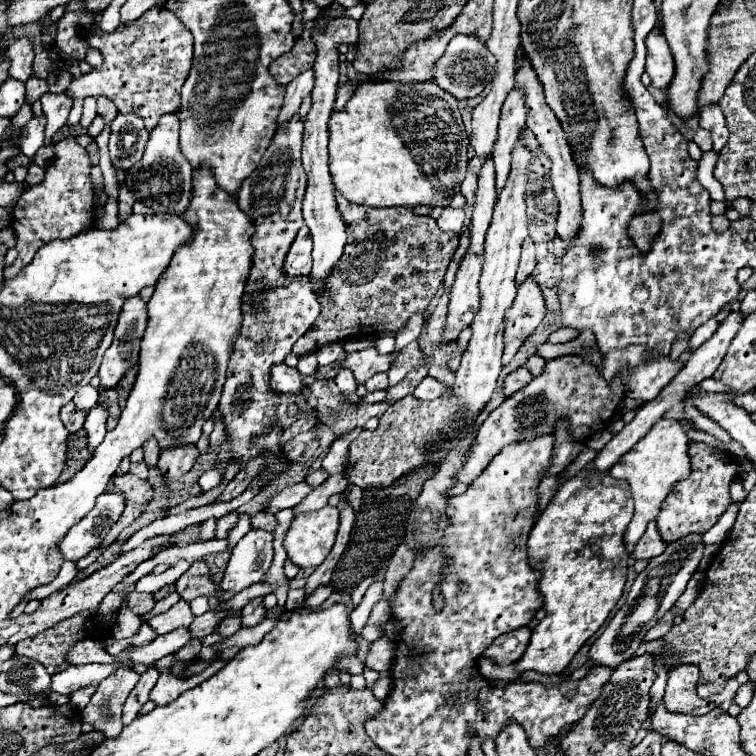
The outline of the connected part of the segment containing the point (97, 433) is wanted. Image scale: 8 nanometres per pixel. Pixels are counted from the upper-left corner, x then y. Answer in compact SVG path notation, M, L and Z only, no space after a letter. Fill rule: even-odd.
M96 405L86 417L84 429L86 429L86 441L88 441L90 451L94 451L102 443L102 439L106 435L106 417L108 417L108 413L100 405Z

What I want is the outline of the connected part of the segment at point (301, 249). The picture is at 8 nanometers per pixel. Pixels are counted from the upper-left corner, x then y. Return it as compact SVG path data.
M302 227L286 255L284 261L284 271L288 275L308 275L310 273L310 265L312 265L312 257L310 257L310 231L308 227Z

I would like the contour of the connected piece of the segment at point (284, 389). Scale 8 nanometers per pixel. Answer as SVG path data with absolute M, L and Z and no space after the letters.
M276 365L276 369L272 369L272 385L276 385L278 393L290 393L290 395L304 393L308 385L304 385L302 379L304 375L296 367Z

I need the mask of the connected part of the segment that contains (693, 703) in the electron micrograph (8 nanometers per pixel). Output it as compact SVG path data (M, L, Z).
M680 665L670 671L666 695L664 695L664 705L668 707L668 711L704 715L712 711L716 705L720 705L722 701L730 701L738 691L738 683L728 683L724 685L722 693L700 699L696 695L696 679L698 679L696 665Z

